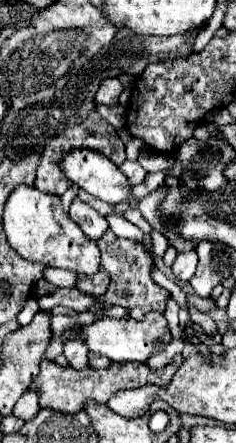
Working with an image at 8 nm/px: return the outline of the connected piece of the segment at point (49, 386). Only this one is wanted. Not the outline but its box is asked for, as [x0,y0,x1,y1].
[29,355,183,413]

